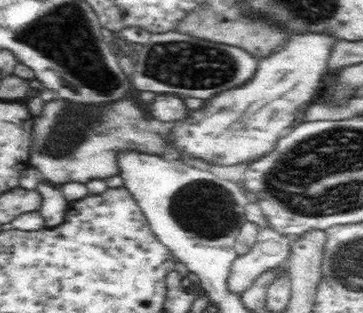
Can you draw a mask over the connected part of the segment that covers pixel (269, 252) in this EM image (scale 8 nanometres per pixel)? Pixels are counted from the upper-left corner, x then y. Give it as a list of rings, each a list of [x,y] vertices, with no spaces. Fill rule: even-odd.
[[[261,228],[251,251],[233,261],[227,277],[227,290],[241,295],[262,273],[286,266],[292,242],[290,236],[283,236],[273,228]]]

